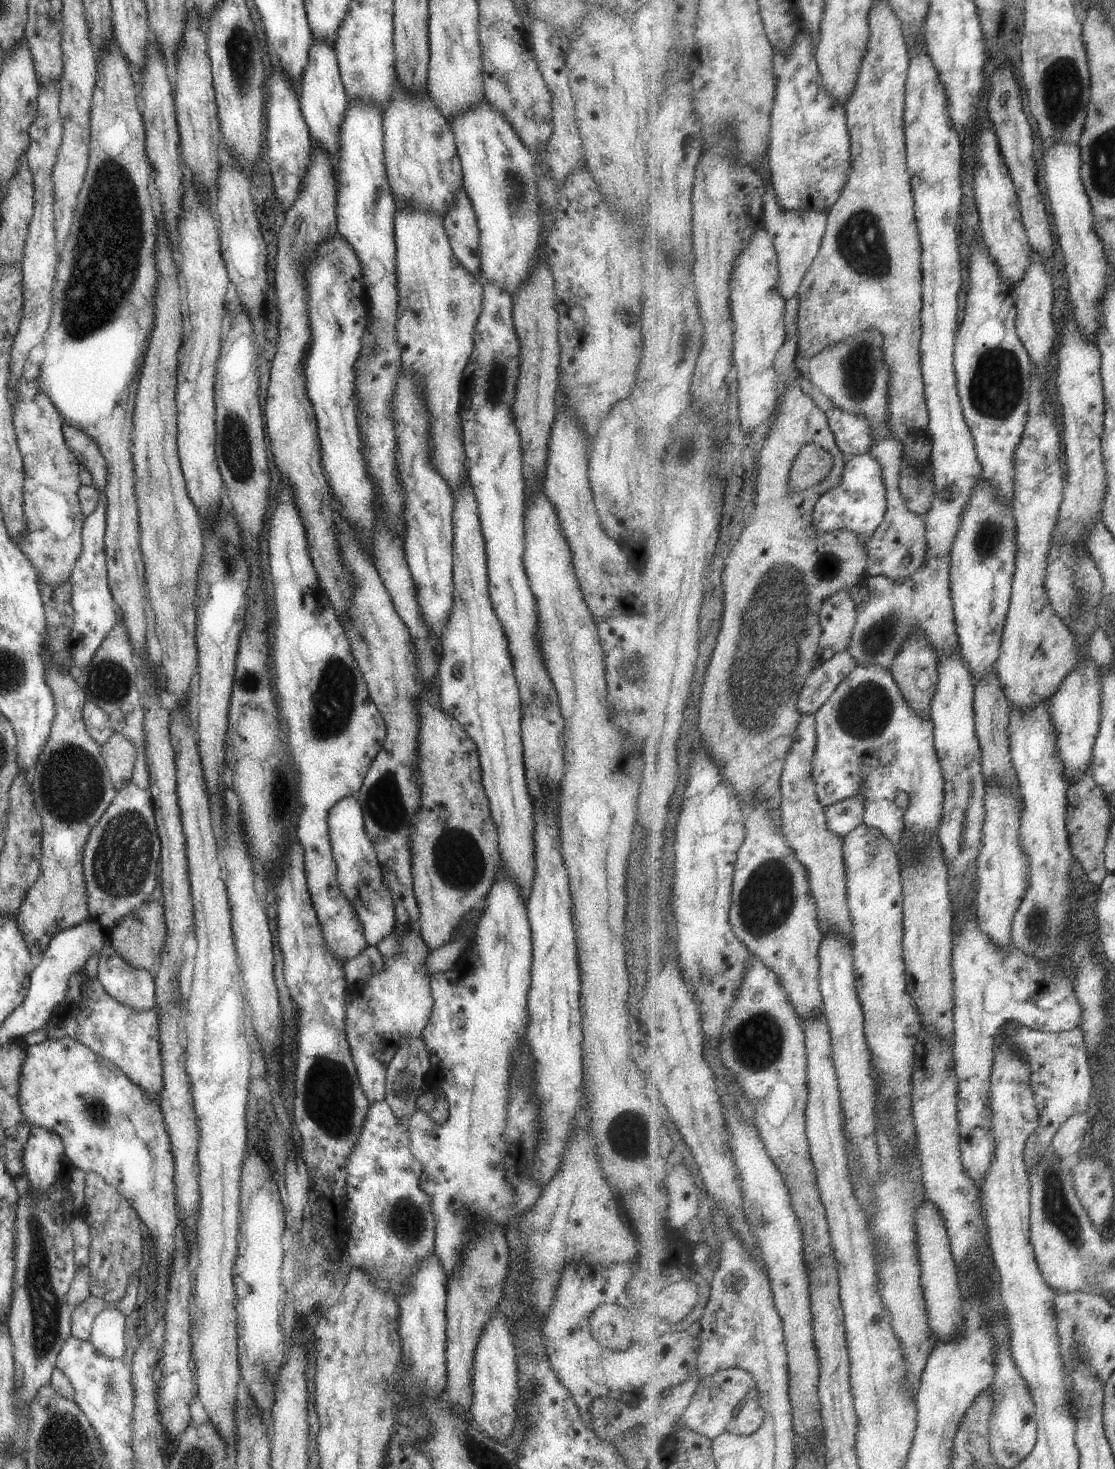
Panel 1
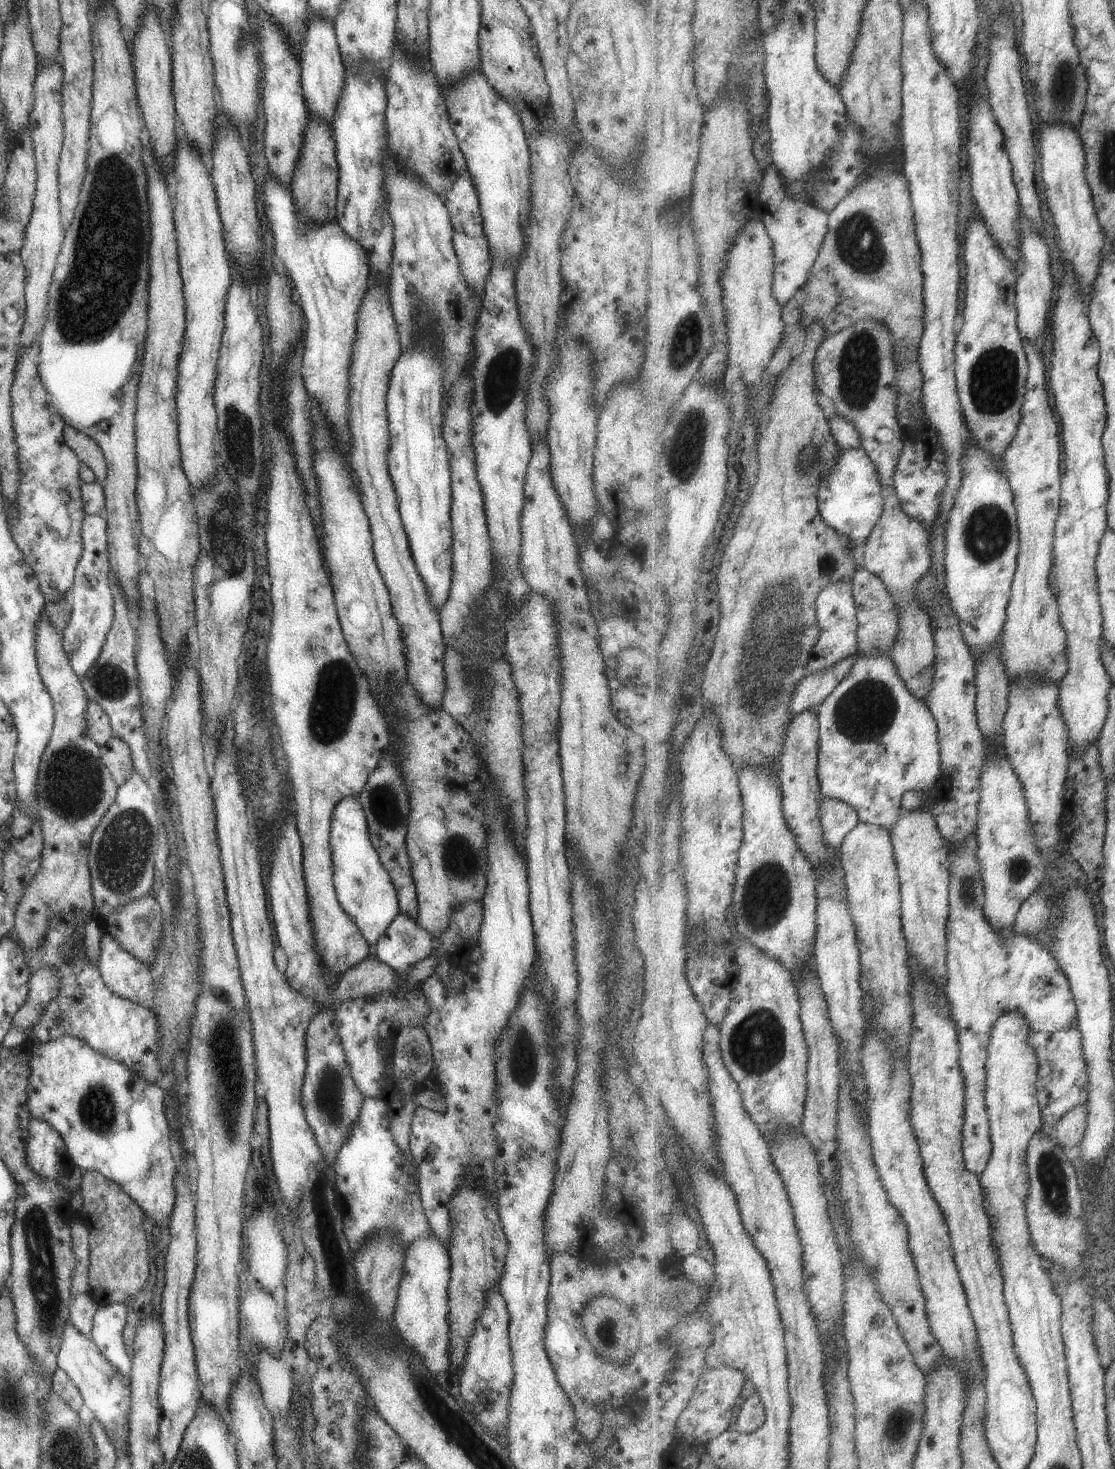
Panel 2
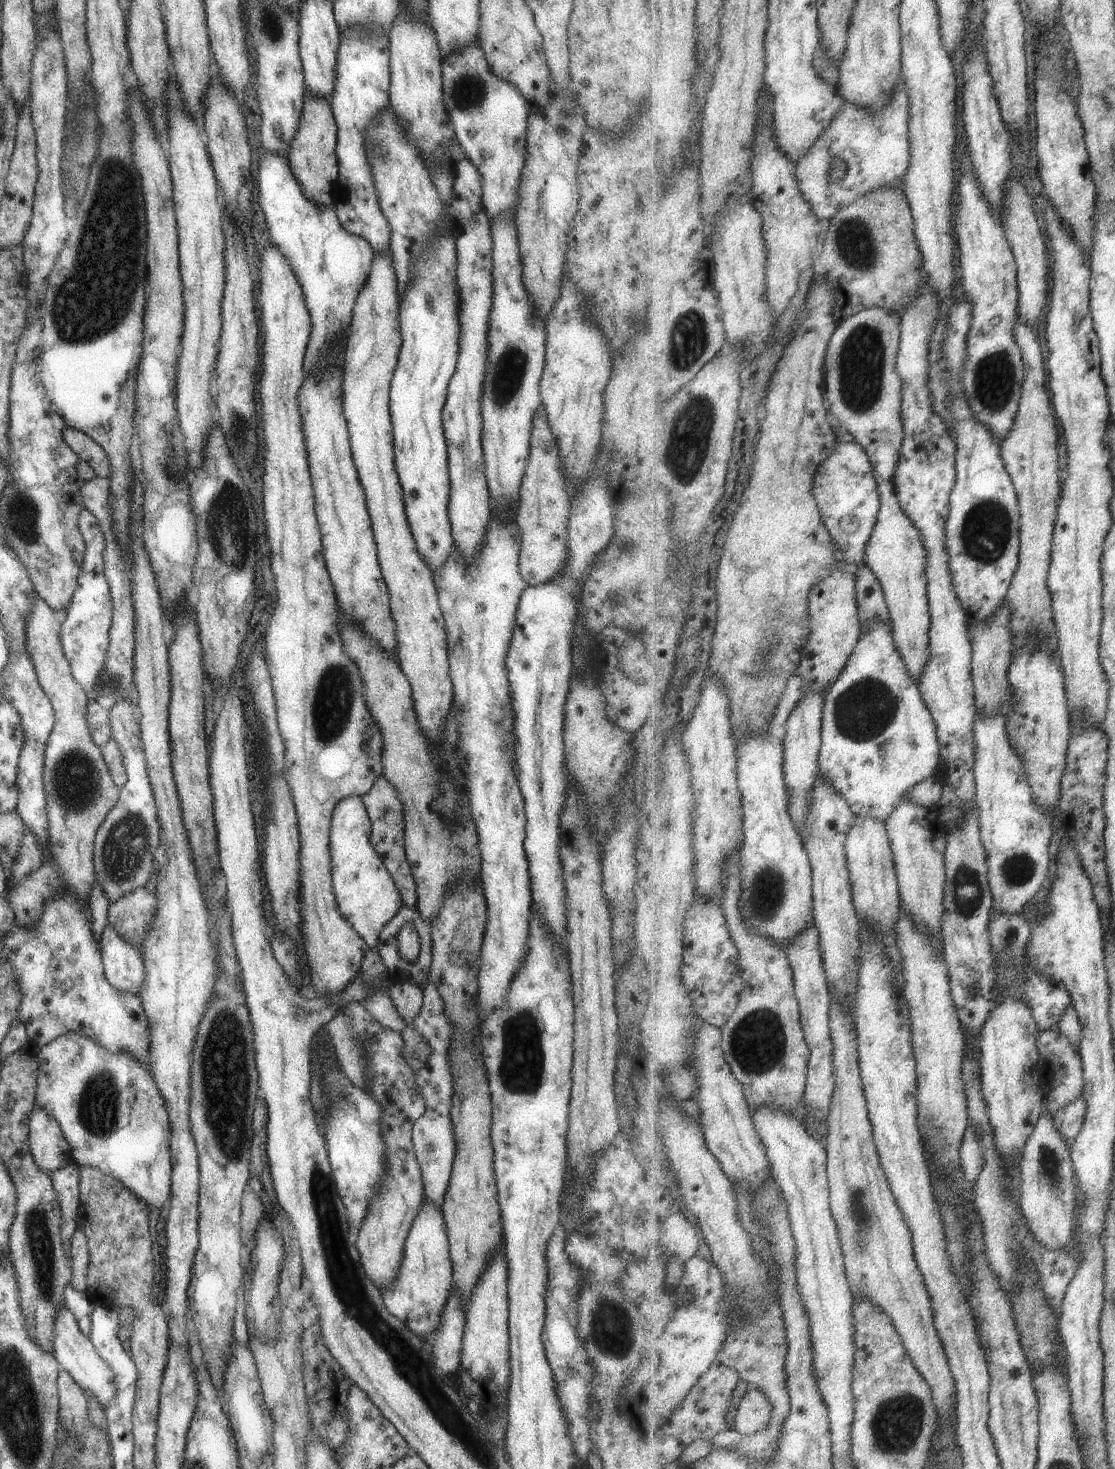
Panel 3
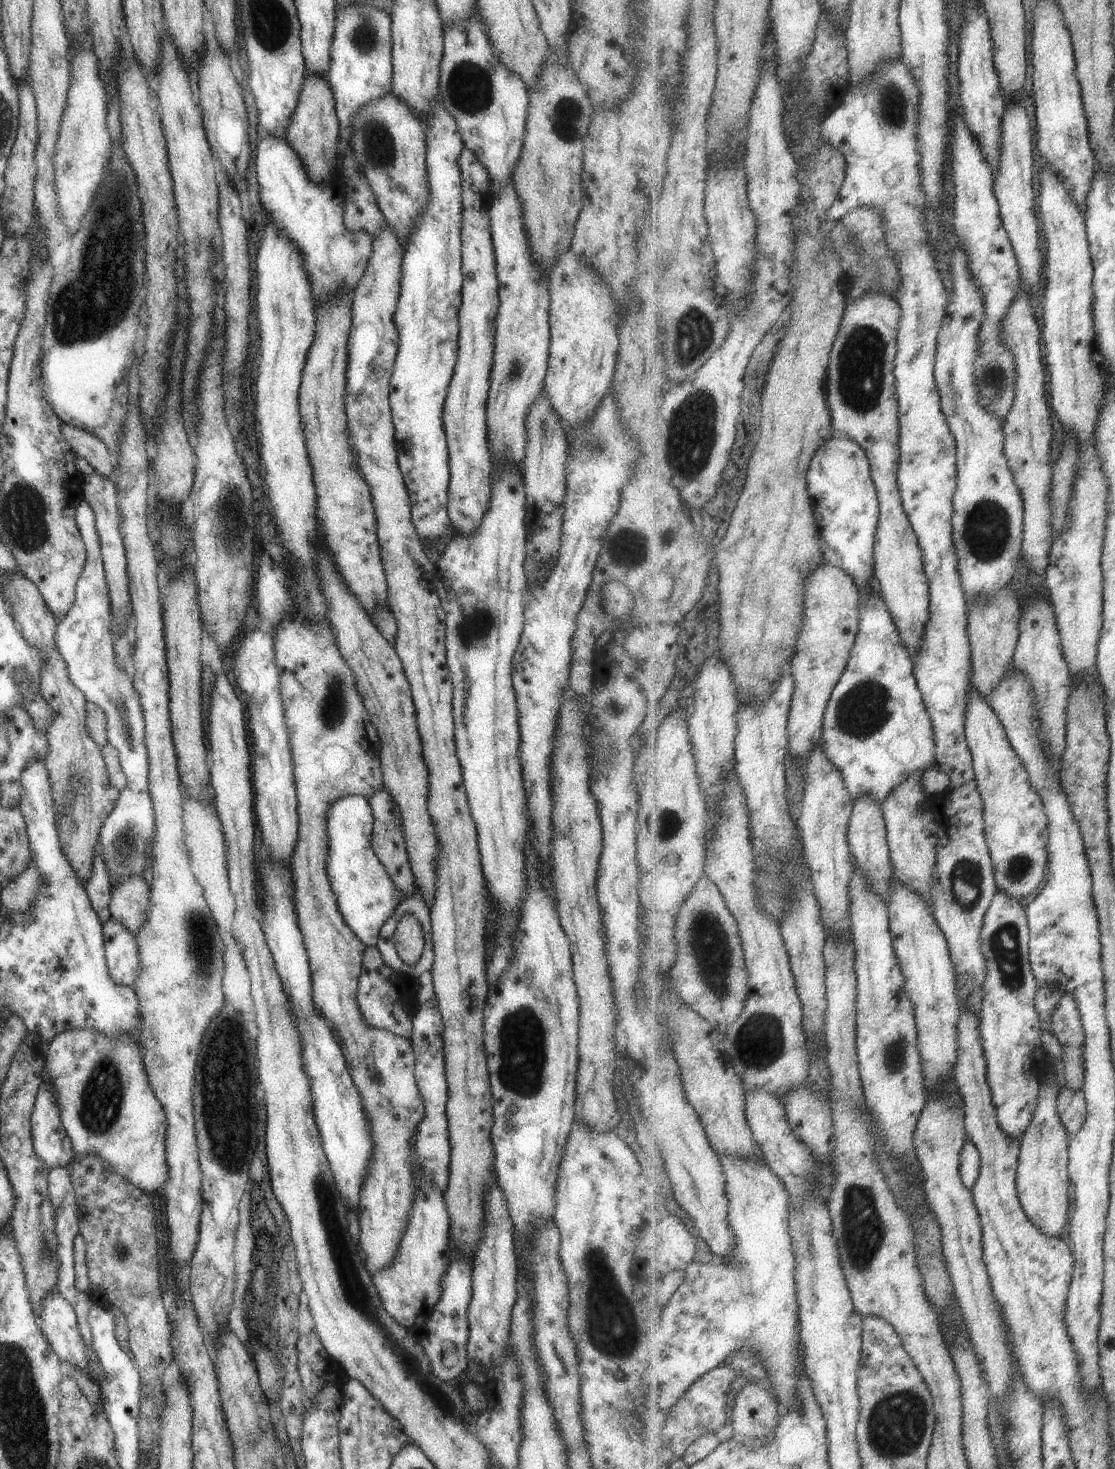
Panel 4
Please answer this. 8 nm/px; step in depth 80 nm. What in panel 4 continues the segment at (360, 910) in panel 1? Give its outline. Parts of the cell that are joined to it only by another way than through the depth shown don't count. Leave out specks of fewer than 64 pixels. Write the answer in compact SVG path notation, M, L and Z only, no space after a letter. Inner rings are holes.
M361 795L342 796L326 810L328 855L324 869L340 915L367 947L375 946L378 930L404 897L371 848L373 819L368 800Z

